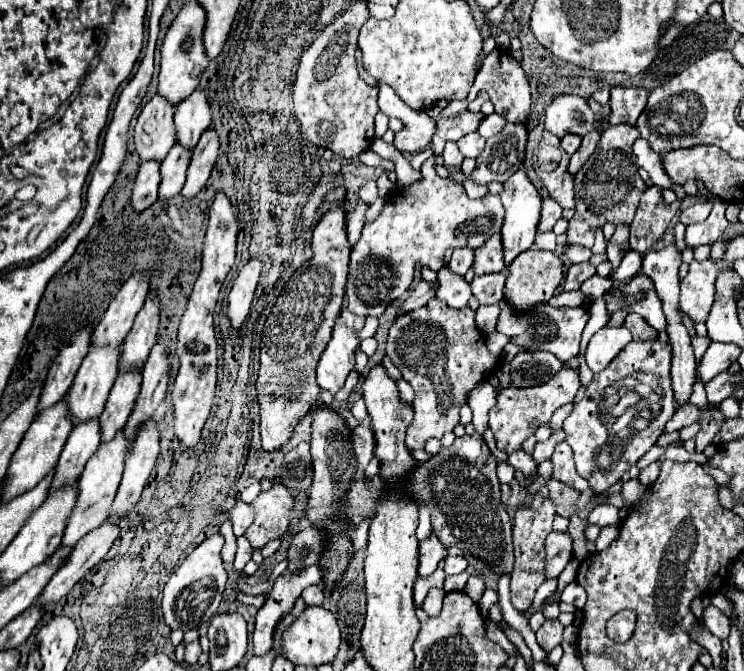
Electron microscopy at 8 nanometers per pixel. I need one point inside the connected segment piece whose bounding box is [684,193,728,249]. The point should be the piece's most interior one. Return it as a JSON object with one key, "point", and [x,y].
{"point":[709,231]}

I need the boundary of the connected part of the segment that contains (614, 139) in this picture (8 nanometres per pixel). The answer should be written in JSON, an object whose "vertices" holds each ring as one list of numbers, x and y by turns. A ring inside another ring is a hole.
{"vertices":[[614,125,608,127,596,147,596,153,586,161,586,165,574,177,576,185,576,213,570,219,566,231,566,245,594,245,594,231,604,227,606,223,614,225,630,225,634,211,638,207,638,199,648,185,638,175,636,157,632,155,632,143,640,137,636,127]]}

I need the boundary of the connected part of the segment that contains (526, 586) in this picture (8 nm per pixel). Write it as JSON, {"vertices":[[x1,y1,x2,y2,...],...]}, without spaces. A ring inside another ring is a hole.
{"vertices":[[544,499,542,507,538,511,532,511,530,507,520,507,514,513,512,519,512,543,514,543,514,571,510,577,510,597,512,597,512,605,518,611,526,611,532,605,534,593,542,583,546,580,544,559,546,559,546,549,544,549,544,541,548,537,548,533,552,531,552,521,556,517,554,511,554,503,550,503,550,499]]}

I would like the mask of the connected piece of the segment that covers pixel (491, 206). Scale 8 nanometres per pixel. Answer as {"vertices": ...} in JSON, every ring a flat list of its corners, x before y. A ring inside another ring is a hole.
{"vertices":[[430,157,422,165,422,181,414,183,410,189,398,189,394,191,384,205,384,211,378,215,378,219,370,225,364,227,360,241,352,249,350,255,350,273,348,273,348,285,346,285,346,307,354,315,376,315,380,317,386,307,394,301,400,299,414,277,414,271,418,265,426,265,430,269,442,269,448,265,450,255,456,247,480,247,490,235,498,233,502,229,502,219,504,219,504,207,498,195,486,195,482,199,470,199,466,191,462,189,460,183,440,179,434,171,436,157]]}

